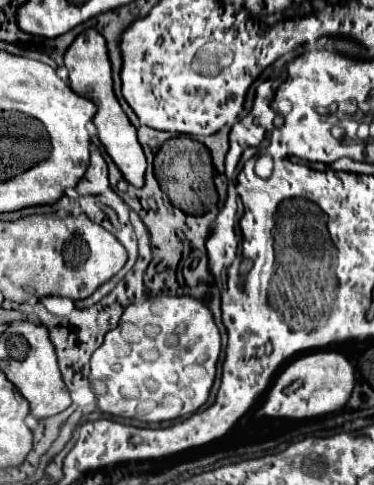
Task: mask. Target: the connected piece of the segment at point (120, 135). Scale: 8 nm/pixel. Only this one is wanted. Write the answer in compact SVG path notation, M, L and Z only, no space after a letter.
M87 29L83 31L71 45L71 49L65 53L65 67L69 71L69 83L71 89L93 101L97 105L97 113L93 117L93 123L97 125L99 131L99 139L105 147L105 151L109 153L109 157L117 163L117 167L121 169L123 177L135 185L135 187L143 187L145 185L145 169L147 169L147 159L143 153L143 147L137 139L137 129L131 125L131 121L127 119L125 111L121 109L115 93L113 93L113 77L111 77L111 61L107 55L107 45L103 41L103 35L97 33L95 29Z

